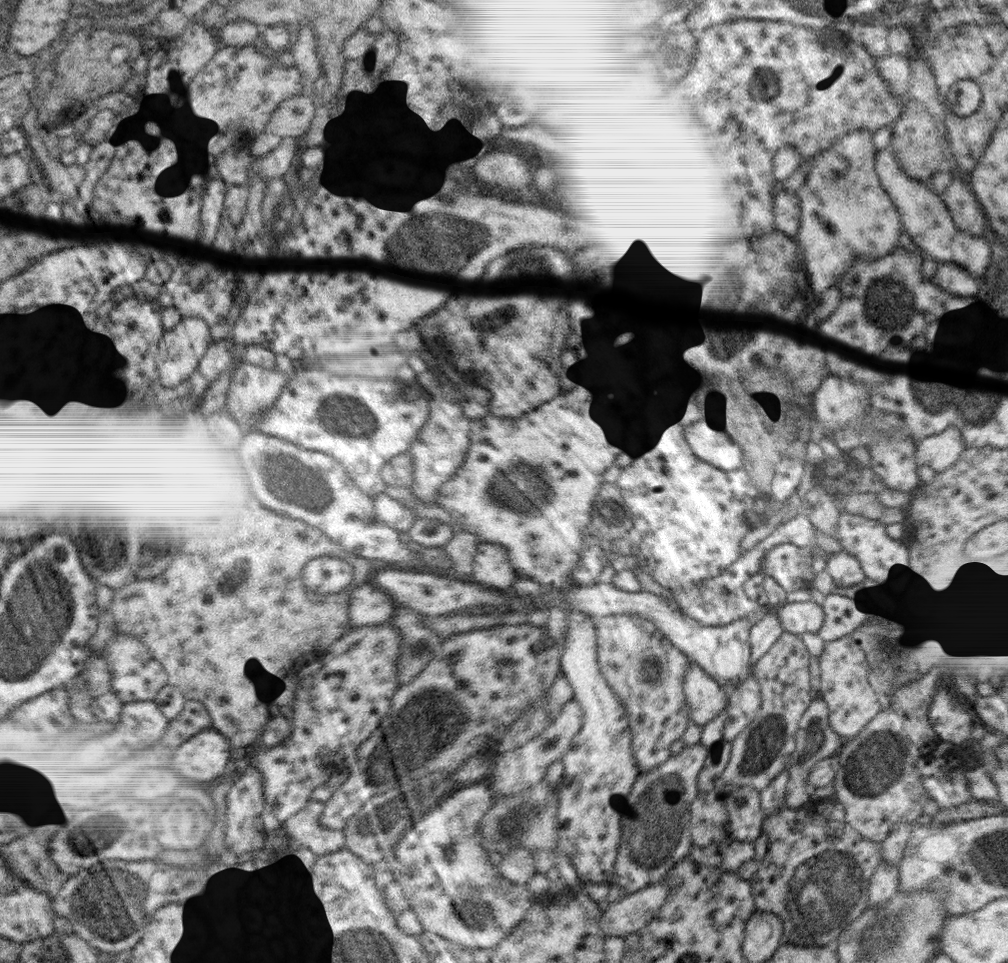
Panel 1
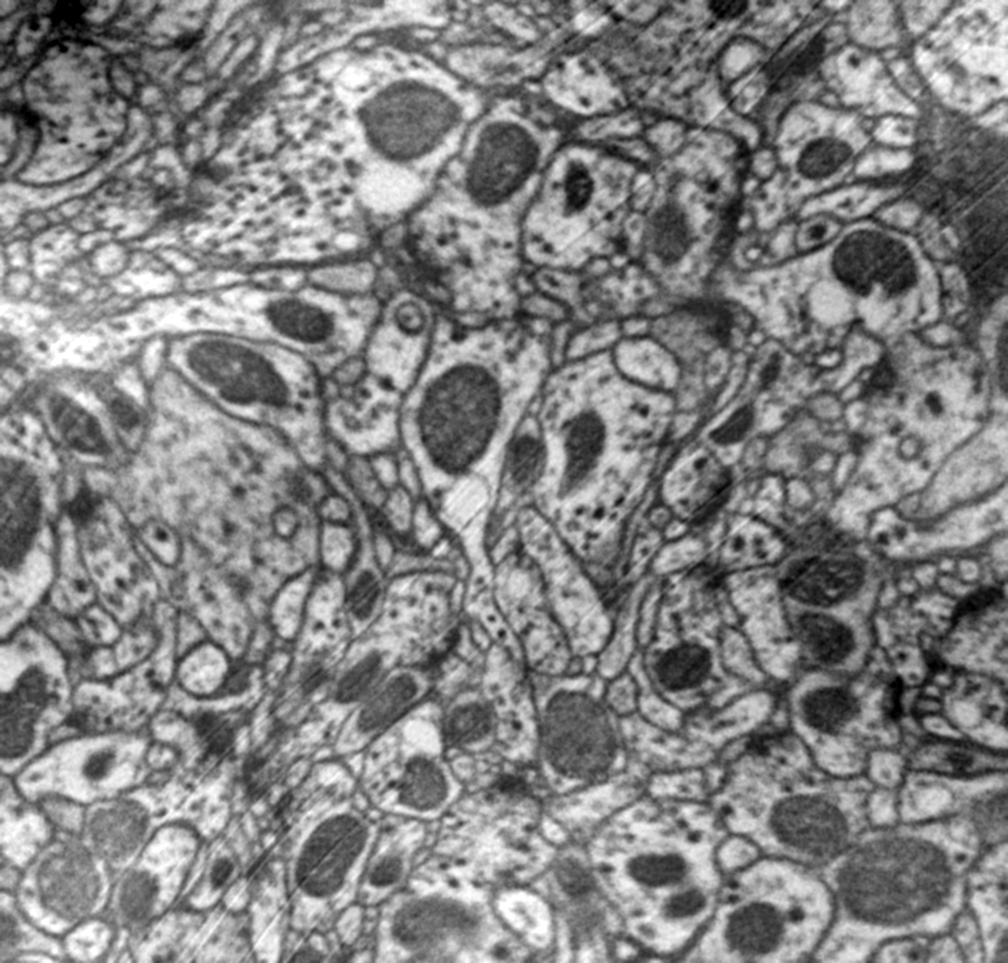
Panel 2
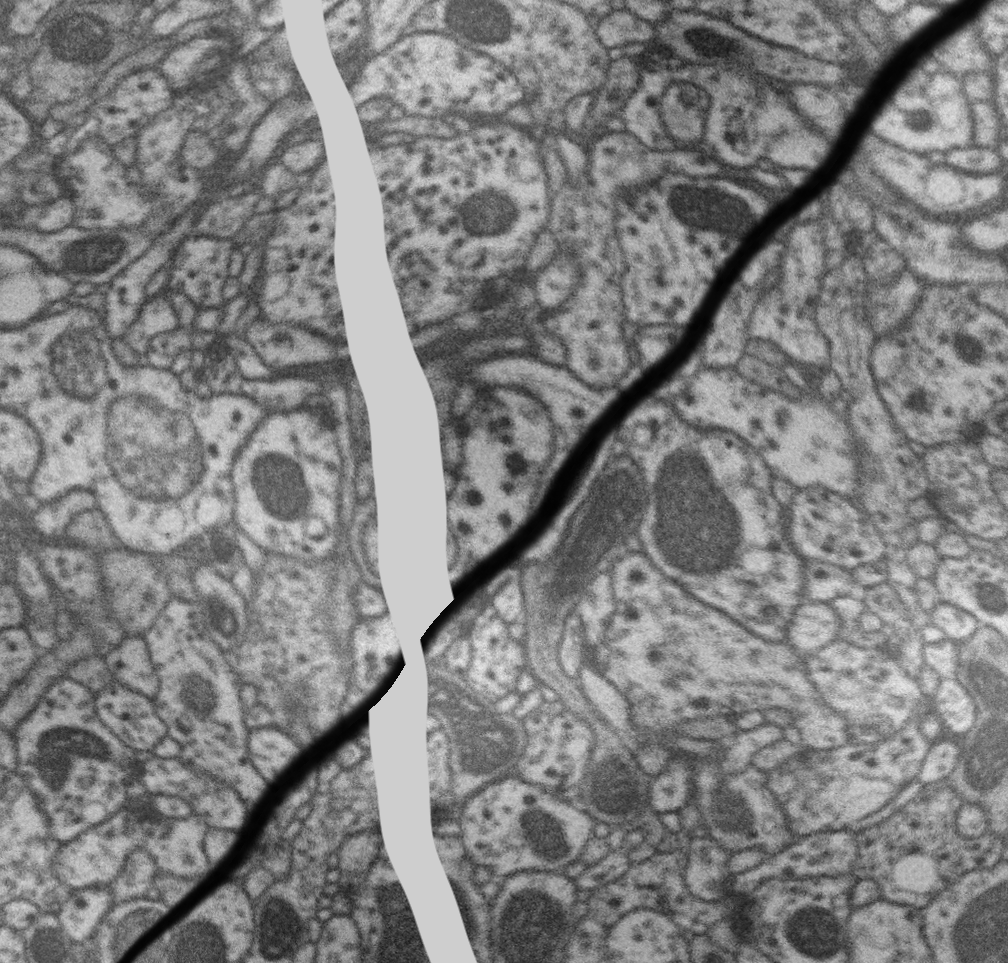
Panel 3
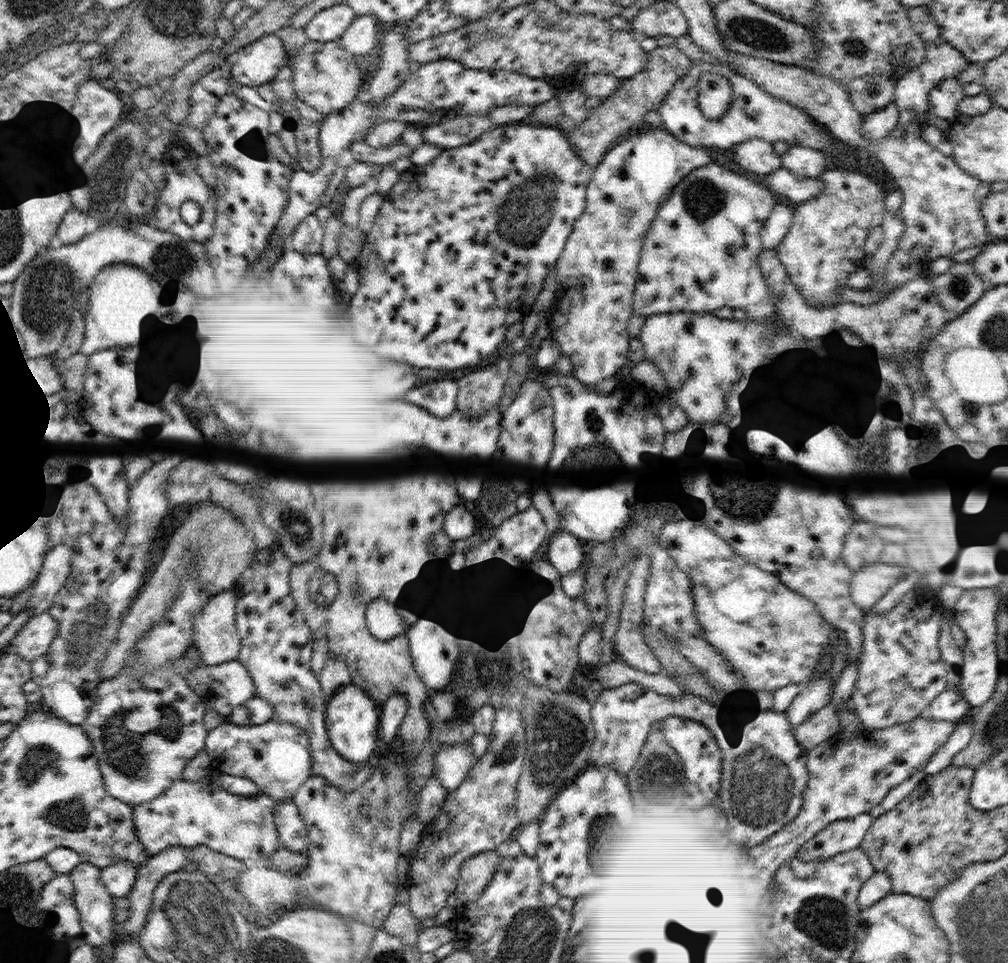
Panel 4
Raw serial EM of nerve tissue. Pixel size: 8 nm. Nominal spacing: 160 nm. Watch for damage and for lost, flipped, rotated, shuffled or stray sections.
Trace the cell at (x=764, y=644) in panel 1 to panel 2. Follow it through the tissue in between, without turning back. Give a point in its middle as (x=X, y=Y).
(x=613, y=661)

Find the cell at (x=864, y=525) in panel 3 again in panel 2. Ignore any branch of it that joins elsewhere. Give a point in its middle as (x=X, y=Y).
(x=697, y=490)

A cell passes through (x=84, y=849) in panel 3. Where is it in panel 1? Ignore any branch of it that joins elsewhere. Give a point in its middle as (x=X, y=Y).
(x=123, y=830)

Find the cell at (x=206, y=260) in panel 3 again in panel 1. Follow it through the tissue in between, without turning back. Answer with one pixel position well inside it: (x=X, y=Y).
(x=207, y=288)

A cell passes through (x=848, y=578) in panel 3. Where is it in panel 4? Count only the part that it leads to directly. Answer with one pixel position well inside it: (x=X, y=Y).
(x=864, y=547)

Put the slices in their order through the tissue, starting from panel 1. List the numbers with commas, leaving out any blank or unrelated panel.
1, 2, 4, 3

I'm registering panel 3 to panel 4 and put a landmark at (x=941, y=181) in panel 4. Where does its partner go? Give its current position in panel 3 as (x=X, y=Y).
(x=876, y=154)

